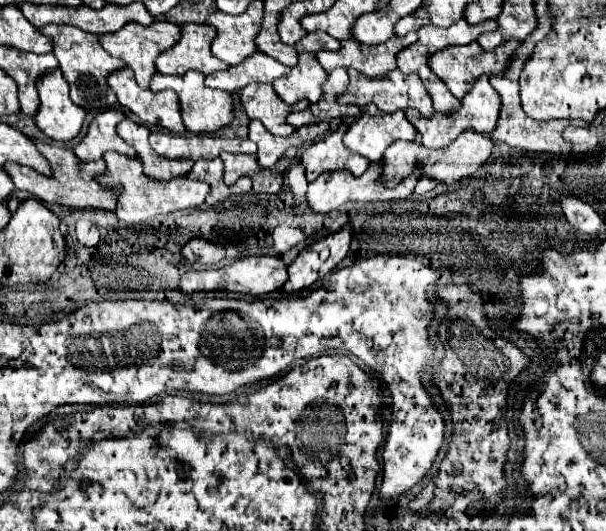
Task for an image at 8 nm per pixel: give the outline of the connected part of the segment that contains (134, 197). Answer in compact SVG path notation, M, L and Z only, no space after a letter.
M106 151L104 161L106 161L106 173L98 181L104 187L122 185L122 195L118 197L118 205L116 205L116 217L124 225L138 225L138 223L150 221L156 215L166 215L166 213L174 213L188 207L200 207L210 191L208 183L192 181L188 177L178 177L170 181L152 181L142 173L140 161L128 159L116 151Z

